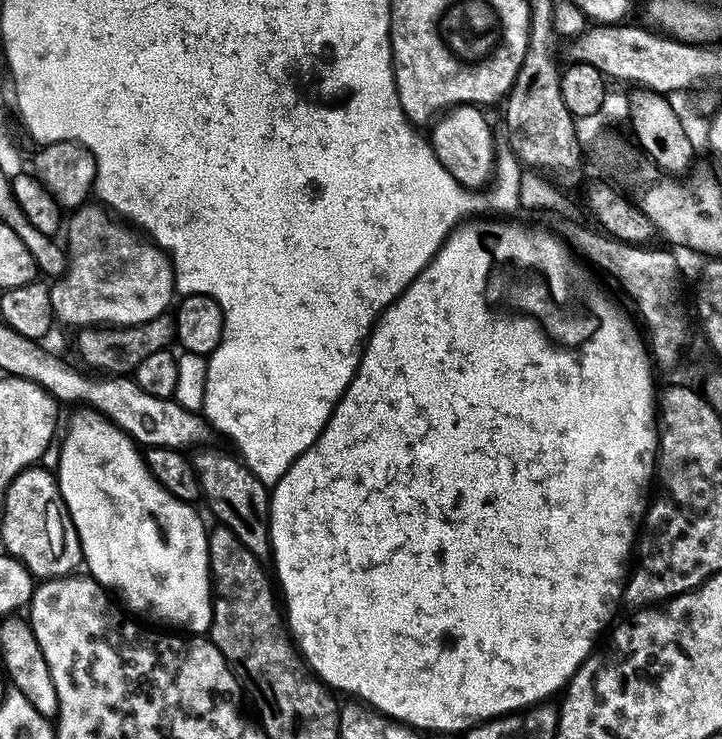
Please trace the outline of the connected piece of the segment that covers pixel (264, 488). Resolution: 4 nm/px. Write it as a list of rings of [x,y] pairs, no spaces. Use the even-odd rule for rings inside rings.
[[[200,450],[191,457],[192,465],[196,468],[196,473],[200,479],[200,490],[203,499],[208,499],[208,508],[217,516],[219,523],[223,527],[229,528],[238,538],[238,542],[242,542],[242,546],[246,546],[246,550],[250,550],[250,554],[264,558],[272,551],[272,543],[270,542],[270,530],[268,529],[268,502],[270,499],[269,485],[263,484],[254,473],[248,468],[247,464],[239,458],[233,456],[223,456],[220,452],[204,452],[208,450]]]

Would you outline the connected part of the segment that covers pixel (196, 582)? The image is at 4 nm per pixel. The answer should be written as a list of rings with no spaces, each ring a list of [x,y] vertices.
[[[87,406],[77,407],[73,412],[76,413],[68,420],[68,429],[64,432],[64,441],[58,444],[60,460],[56,463],[54,475],[57,485],[61,490],[61,496],[64,499],[66,510],[73,520],[74,530],[77,531],[78,538],[81,540],[82,564],[86,569],[87,575],[91,576],[93,580],[97,580],[102,587],[108,589],[109,593],[119,597],[123,607],[137,617],[149,616],[150,619],[157,620],[160,623],[157,625],[167,626],[169,629],[175,630],[180,634],[207,633],[212,626],[213,598],[212,571],[210,570],[210,562],[208,561],[209,525],[204,525],[203,518],[192,509],[195,507],[189,501],[174,498],[174,494],[170,494],[170,490],[166,490],[166,486],[162,486],[158,482],[158,478],[154,478],[154,474],[148,469],[148,462],[141,445],[137,444],[135,440],[132,440],[131,437],[123,432],[113,420],[106,419],[102,413],[96,412],[93,408]]]

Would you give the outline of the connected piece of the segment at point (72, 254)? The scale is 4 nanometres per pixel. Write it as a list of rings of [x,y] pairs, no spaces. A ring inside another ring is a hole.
[[[85,202],[69,216],[72,217],[66,220],[68,267],[62,279],[51,285],[52,315],[59,323],[61,320],[75,330],[91,329],[93,326],[144,324],[156,316],[165,315],[173,307],[172,296],[177,295],[176,271],[167,252],[141,235],[135,227],[121,222],[99,203]]]

